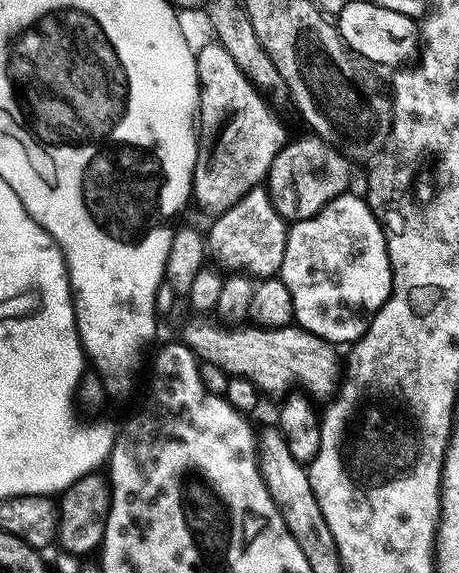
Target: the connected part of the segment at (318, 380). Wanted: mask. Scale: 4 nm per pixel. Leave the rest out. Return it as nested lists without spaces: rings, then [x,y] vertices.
[[[255,324],[243,328],[215,325],[192,326],[182,335],[183,341],[200,362],[218,364],[218,368],[225,370],[229,376],[250,380],[265,395],[283,395],[288,392],[283,390],[288,390],[291,386],[301,386],[300,390],[313,399],[328,400],[337,393],[342,382],[342,358],[340,362],[336,355],[337,347],[325,338],[301,330],[295,324],[277,330],[265,330]]]

